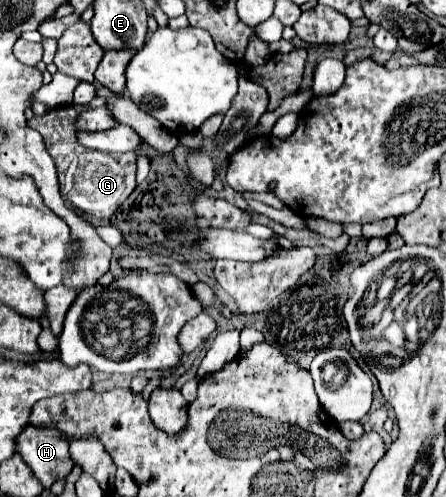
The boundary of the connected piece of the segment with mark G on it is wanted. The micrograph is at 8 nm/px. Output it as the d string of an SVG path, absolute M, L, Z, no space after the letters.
M63 105L49 109L45 115L33 115L27 123L35 131L41 133L49 155L55 161L57 173L59 173L59 185L61 185L61 197L75 209L93 215L97 219L107 219L111 217L121 203L133 193L136 183L136 152L129 151L125 153L101 153L95 149L85 149L77 141L77 121L79 113L73 105Z

